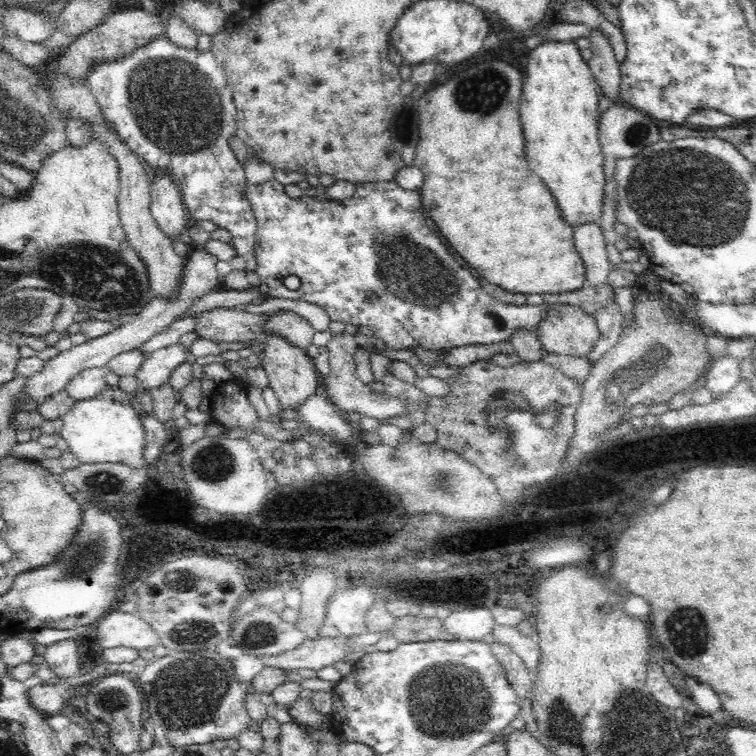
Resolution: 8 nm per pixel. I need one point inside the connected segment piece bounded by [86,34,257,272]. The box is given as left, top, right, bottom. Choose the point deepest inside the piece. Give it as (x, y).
(173, 107)

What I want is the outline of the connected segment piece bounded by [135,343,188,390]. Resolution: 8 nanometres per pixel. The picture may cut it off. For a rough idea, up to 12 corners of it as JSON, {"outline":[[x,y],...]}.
{"outline":[[182,343],[151,352],[135,377],[144,390],[169,382],[186,361]]}

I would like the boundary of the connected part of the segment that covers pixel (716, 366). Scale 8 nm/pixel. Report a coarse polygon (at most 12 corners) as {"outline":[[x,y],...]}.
{"outline":[[718,357],[707,374],[705,388],[713,398],[740,382],[740,361]]}

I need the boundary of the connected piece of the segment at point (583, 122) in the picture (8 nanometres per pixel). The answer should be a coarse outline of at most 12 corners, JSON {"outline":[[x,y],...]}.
{"outline":[[576,43],[532,49],[528,166],[566,224],[600,222],[599,86]]}

